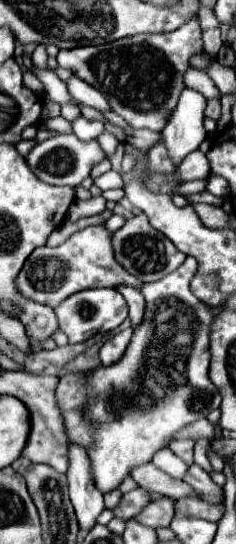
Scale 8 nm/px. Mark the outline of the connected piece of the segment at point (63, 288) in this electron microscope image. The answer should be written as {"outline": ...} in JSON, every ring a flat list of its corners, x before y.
{"outline":[[88,226,76,234,72,234,64,244,50,248,40,246,24,262,20,274,16,276,16,288,32,302,40,302,46,306,56,306,64,302,68,296,88,290,88,288,116,288,128,282,128,286,136,286,138,290,144,286,138,278,128,274,116,256,112,254,112,232,106,226]]}

